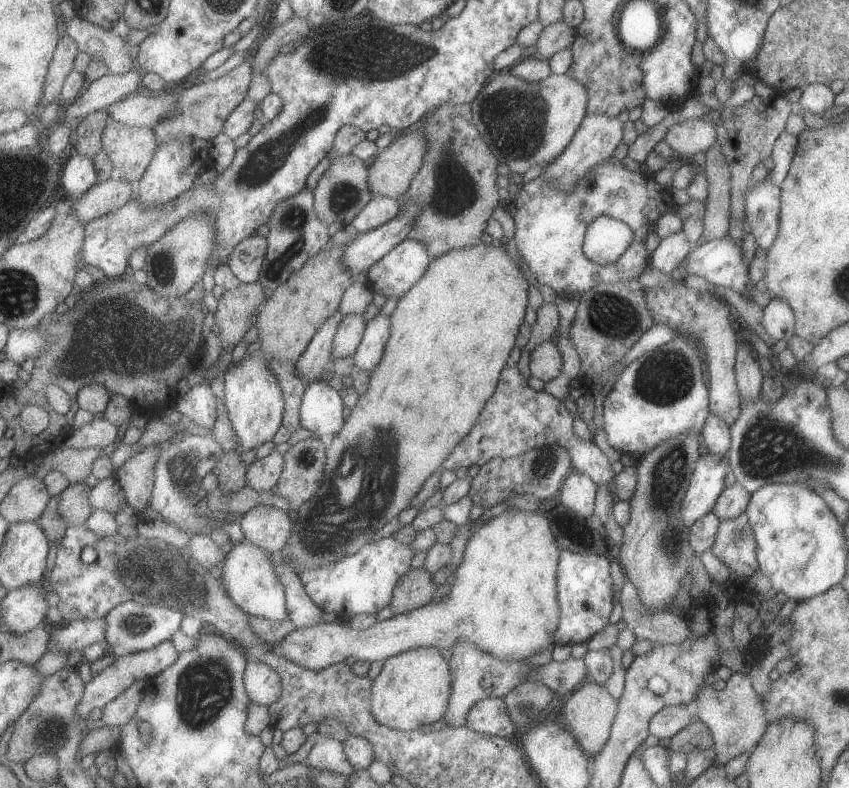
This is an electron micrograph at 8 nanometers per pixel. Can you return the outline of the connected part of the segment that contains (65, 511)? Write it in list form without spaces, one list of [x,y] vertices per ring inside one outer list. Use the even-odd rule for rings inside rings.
[[[85,482],[73,483],[63,494],[60,514],[68,520],[69,526],[87,524],[96,510],[92,504],[92,491]]]

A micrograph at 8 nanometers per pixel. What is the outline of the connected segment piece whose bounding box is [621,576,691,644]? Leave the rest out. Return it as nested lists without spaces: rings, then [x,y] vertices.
[[[626,576],[621,590],[622,619],[627,628],[635,634],[636,639],[646,639],[662,644],[680,644],[690,636],[686,618],[671,612],[652,612],[644,614],[644,604],[638,591]]]

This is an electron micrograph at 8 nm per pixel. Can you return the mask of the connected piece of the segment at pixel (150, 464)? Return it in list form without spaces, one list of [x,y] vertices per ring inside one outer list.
[[[150,446],[144,452],[137,453],[132,456],[119,470],[118,470],[118,479],[123,484],[125,492],[129,497],[129,504],[134,508],[137,515],[141,517],[141,513],[152,506],[152,498],[155,492],[156,486],[156,467],[160,458],[162,458],[162,448],[160,446]]]

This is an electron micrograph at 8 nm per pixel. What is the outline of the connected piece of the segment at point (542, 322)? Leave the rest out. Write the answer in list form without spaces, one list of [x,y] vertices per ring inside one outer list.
[[[547,304],[538,310],[538,319],[533,326],[532,336],[529,343],[523,348],[521,356],[520,367],[522,372],[525,373],[526,378],[535,376],[532,370],[532,354],[538,346],[542,346],[544,342],[557,339],[557,333],[562,324],[562,314],[560,308],[556,304]]]

